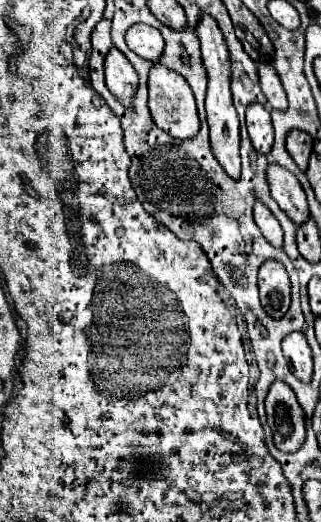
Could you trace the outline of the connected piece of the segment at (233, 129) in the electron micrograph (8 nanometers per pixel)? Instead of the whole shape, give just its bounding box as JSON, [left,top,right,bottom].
[197,16,241,180]

